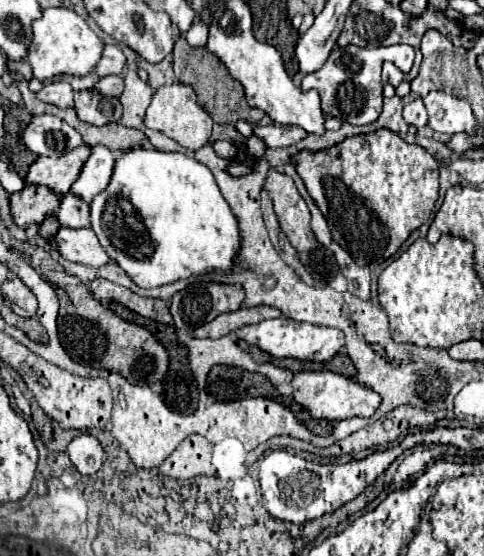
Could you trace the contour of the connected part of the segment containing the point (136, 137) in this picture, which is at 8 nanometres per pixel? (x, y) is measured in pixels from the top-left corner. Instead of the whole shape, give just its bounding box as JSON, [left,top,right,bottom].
[58,109,146,153]

